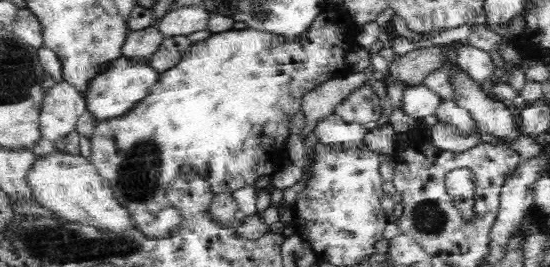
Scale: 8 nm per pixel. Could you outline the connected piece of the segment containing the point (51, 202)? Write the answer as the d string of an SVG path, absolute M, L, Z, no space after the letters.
M55 150L35 160L26 173L25 180L34 202L55 212L63 220L79 221L81 224L115 231L134 228L129 214L114 198L113 191L87 157Z

